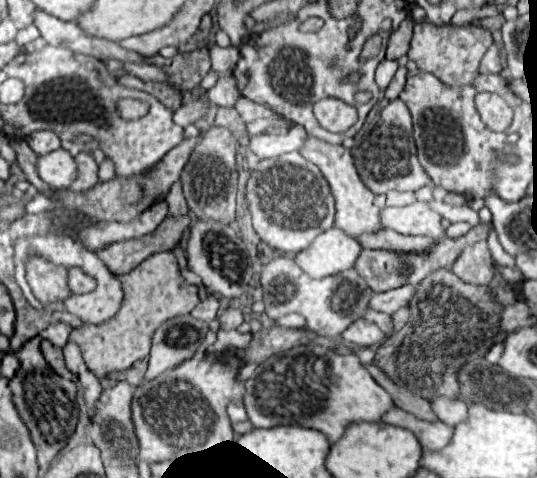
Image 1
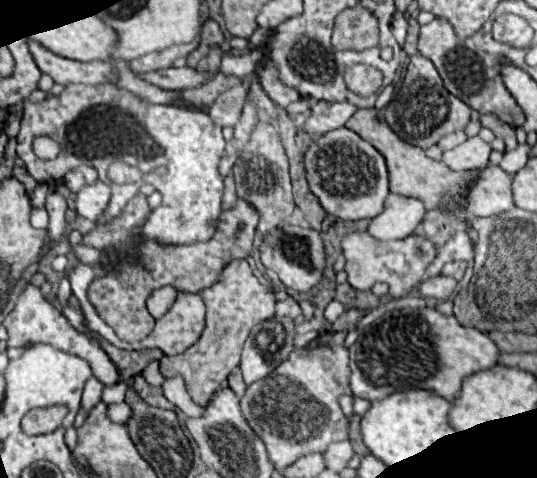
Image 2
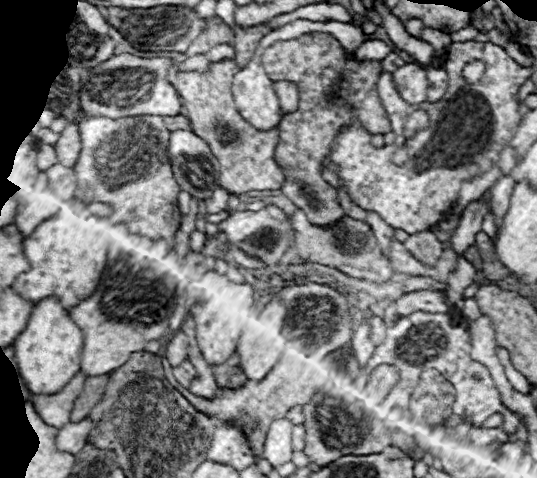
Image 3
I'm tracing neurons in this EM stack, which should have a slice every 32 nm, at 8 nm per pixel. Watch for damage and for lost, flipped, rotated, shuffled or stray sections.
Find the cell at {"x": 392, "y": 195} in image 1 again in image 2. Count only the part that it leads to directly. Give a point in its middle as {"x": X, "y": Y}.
{"x": 445, "y": 143}

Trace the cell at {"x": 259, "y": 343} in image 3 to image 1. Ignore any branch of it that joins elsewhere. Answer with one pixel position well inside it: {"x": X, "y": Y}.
{"x": 332, "y": 252}

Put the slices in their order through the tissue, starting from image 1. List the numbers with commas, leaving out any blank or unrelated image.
1, 2, 3

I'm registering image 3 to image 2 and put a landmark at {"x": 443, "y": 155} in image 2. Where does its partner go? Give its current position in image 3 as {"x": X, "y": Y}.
{"x": 290, "y": 419}

